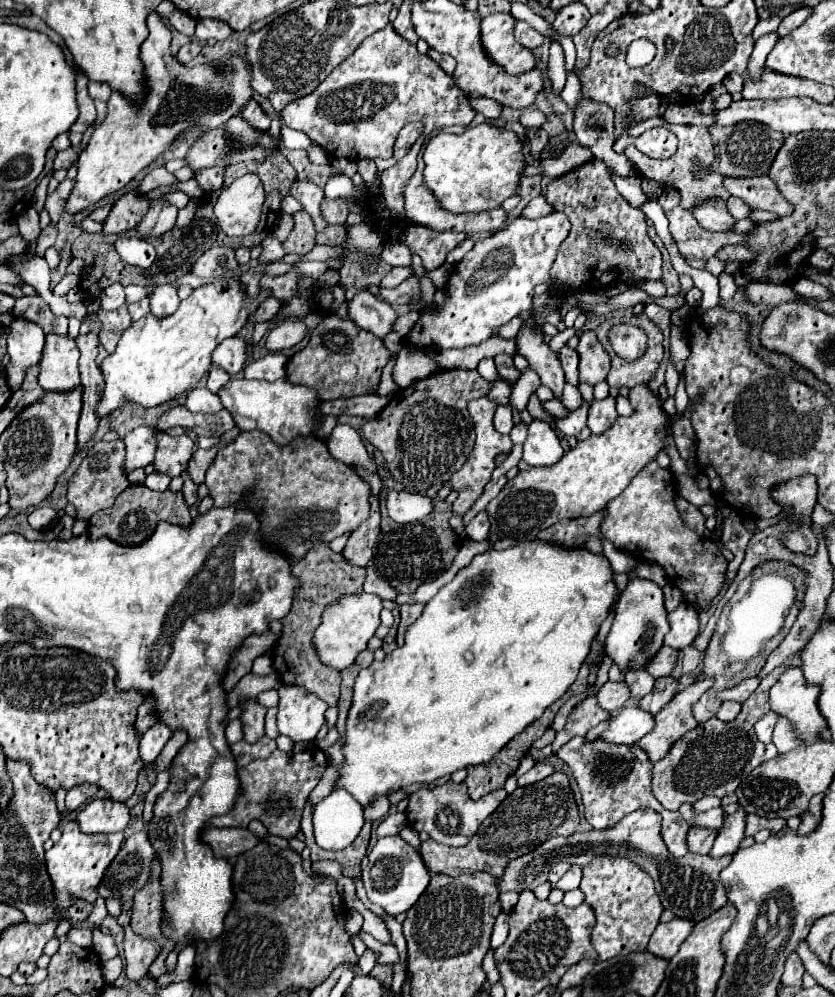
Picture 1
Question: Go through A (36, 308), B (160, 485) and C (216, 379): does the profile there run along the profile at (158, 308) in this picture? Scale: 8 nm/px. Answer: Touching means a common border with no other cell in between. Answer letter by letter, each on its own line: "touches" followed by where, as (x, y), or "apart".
A: apart
B: apart
C: apart

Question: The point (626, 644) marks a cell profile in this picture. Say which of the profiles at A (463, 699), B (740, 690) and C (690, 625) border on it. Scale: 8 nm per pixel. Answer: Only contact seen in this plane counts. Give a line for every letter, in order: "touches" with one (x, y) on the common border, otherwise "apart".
A: touches (616, 601)
B: apart
C: touches (668, 629)

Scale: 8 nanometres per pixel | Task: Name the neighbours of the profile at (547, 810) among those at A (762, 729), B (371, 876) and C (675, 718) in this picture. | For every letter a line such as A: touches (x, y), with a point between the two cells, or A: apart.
A: apart
B: touches (422, 861)
C: apart

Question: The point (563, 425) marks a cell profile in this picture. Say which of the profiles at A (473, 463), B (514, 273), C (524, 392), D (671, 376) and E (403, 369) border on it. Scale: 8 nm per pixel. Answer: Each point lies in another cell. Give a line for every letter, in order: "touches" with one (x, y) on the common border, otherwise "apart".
A: apart
B: apart
C: apart
D: apart
E: apart

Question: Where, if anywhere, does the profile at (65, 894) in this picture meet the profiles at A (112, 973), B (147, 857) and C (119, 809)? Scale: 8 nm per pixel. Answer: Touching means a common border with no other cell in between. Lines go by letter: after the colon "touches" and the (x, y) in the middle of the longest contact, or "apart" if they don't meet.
A: touches (109, 959)
B: touches (105, 871)
C: touches (96, 833)

